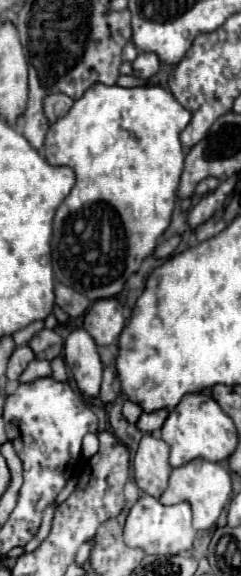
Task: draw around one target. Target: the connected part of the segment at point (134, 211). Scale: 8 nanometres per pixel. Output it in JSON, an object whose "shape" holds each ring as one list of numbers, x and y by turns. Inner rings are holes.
{"shape":[[96,83,50,127,46,135,46,161,50,165,68,165,76,173,76,185,54,217,52,257,54,277,60,283,84,293,90,301,114,297,122,291,126,279,138,271,140,263,152,255,158,237,170,225,180,173,184,169,180,131,188,125,190,117,190,111,160,85,126,89],[82,219,86,225,84,231,78,229],[88,251,98,251,96,259,86,259]]}

